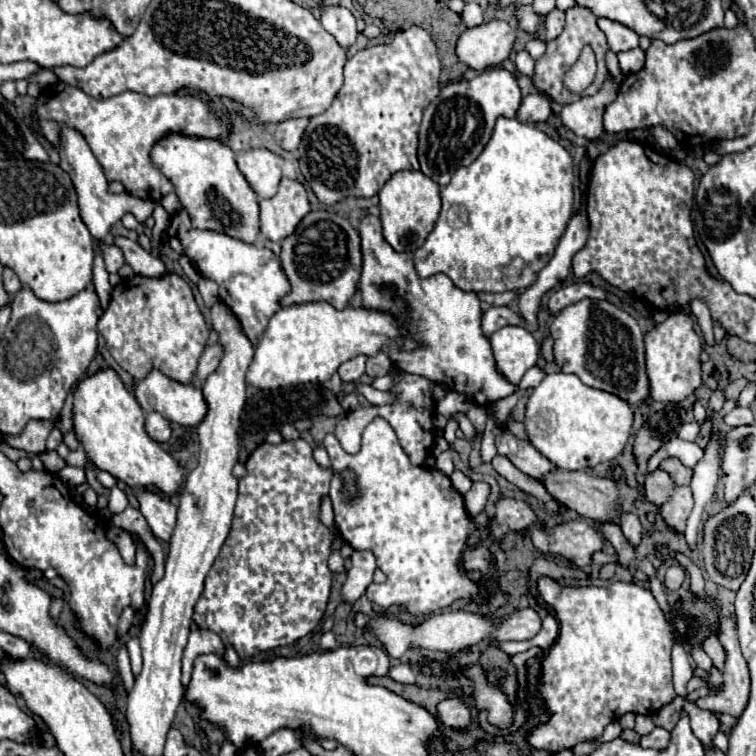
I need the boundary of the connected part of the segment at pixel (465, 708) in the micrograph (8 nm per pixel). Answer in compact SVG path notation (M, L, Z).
M461 697L441 701L437 705L437 717L445 727L449 727L449 729L453 729L457 733L467 733L469 727L471 727L469 705Z

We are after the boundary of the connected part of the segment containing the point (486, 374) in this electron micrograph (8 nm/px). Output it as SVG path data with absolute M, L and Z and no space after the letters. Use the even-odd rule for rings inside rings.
M365 215L359 221L357 231L361 235L363 253L363 269L359 279L363 307L391 313L411 331L417 341L425 343L425 349L409 353L395 345L389 347L391 361L407 373L423 375L433 383L443 383L449 389L467 393L477 405L487 405L511 395L515 385L511 385L495 369L489 341L485 335L481 335L481 307L477 295L457 289L443 273L421 279L413 267L411 255L393 251L393 247L383 239L379 217Z

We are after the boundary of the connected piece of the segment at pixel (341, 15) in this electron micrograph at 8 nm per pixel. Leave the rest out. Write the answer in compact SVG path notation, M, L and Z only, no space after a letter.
M323 7L321 25L337 39L341 47L351 47L359 35L355 27L355 17L345 7Z

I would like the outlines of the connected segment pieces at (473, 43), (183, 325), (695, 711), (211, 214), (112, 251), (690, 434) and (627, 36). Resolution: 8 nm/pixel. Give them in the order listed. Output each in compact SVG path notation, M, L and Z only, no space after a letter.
M489 21L467 29L457 41L457 57L477 71L501 65L515 45L515 29L505 21Z
M173 273L161 279L147 279L141 275L127 281L121 279L113 289L111 303L101 315L97 329L105 337L113 359L129 371L135 381L143 379L151 369L159 369L163 375L183 385L193 381L195 367L199 365L209 337L191 287Z
M685 701L685 711L691 719L691 729L701 743L709 743L719 731L719 719L711 711L699 709L693 701Z
M169 135L155 143L151 161L173 183L175 193L187 209L197 229L227 233L245 243L255 243L261 233L259 195L251 189L235 163L235 153L215 139L195 139L185 135Z
M113 243L113 245L103 245L103 255L105 255L105 267L109 273L117 273L125 265L123 251Z
M693 421L693 423L683 423L681 431L679 431L679 437L685 439L685 441L695 441L699 435L699 423Z
M599 17L599 19L597 19L597 25L599 25L599 29L605 33L605 37L607 37L607 41L609 41L609 49L611 49L613 53L629 51L629 49L639 47L639 35L637 35L633 29L621 25L621 23L617 23L617 21L605 19L605 17Z

